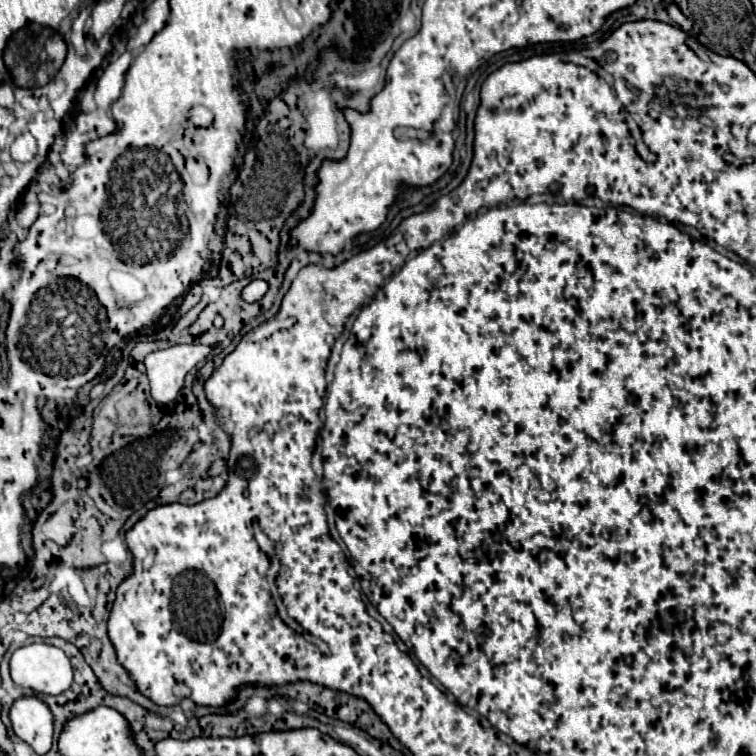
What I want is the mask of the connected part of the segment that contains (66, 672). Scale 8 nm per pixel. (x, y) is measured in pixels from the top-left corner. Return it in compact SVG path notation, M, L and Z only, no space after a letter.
M32 643L16 649L10 659L10 673L16 685L53 696L72 683L70 659L62 649L46 643Z

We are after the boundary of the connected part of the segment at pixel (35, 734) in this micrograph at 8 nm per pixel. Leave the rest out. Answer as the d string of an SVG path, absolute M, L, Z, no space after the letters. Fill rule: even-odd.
M30 695L18 697L10 707L10 721L16 737L26 741L38 755L46 755L50 751L54 715L42 699Z

